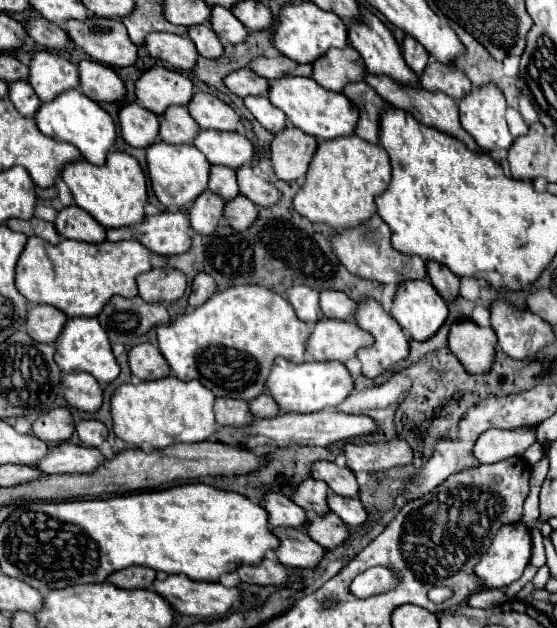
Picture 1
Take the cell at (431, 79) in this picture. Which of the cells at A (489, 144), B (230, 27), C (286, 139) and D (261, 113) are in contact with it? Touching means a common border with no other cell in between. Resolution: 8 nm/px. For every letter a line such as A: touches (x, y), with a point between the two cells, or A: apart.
A: touches (463, 96)
B: apart
C: apart
D: apart

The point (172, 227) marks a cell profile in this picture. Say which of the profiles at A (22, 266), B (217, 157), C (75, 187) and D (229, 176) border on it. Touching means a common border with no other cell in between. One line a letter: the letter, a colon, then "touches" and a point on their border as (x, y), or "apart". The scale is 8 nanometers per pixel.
A: touches (131, 238)
B: apart
C: touches (126, 226)
D: apart

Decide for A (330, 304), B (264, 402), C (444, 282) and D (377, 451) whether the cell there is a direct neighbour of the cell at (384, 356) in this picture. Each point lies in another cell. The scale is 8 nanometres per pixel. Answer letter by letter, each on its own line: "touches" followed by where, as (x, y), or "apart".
A: touches (354, 311)
B: apart
C: apart
D: apart

